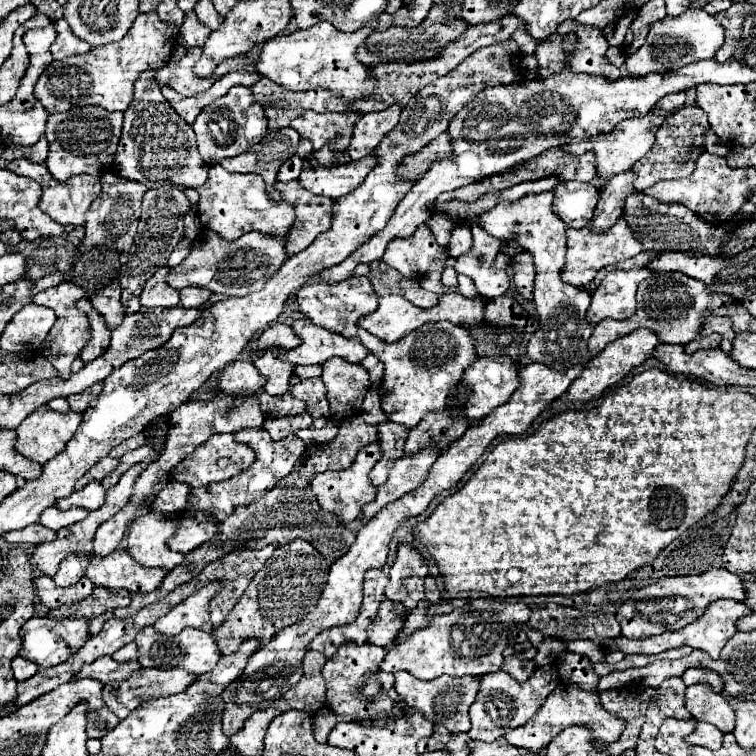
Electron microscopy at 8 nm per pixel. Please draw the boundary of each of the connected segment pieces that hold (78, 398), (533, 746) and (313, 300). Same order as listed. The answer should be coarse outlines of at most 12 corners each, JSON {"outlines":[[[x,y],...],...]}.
{"outlines":[[[71,395],[71,411],[83,413],[89,407],[87,395]],[[563,685],[505,739],[539,753],[571,725],[587,727],[601,747],[625,721],[597,691]],[[367,277],[311,281],[297,293],[297,311],[343,335],[375,311]]]}

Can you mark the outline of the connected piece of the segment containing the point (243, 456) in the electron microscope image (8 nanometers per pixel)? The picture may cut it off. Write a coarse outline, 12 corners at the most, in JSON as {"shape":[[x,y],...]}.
{"shape":[[211,435],[171,479],[205,487],[231,479],[255,461],[253,449]]}

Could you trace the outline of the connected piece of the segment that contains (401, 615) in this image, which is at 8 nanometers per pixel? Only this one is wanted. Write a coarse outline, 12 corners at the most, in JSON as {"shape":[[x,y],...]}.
{"shape":[[383,599],[369,643],[391,645],[403,629],[403,603]]}

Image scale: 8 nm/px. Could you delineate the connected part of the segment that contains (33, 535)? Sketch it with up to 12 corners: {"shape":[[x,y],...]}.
{"shape":[[41,523],[5,535],[5,541],[39,545],[53,541],[57,531]]}

